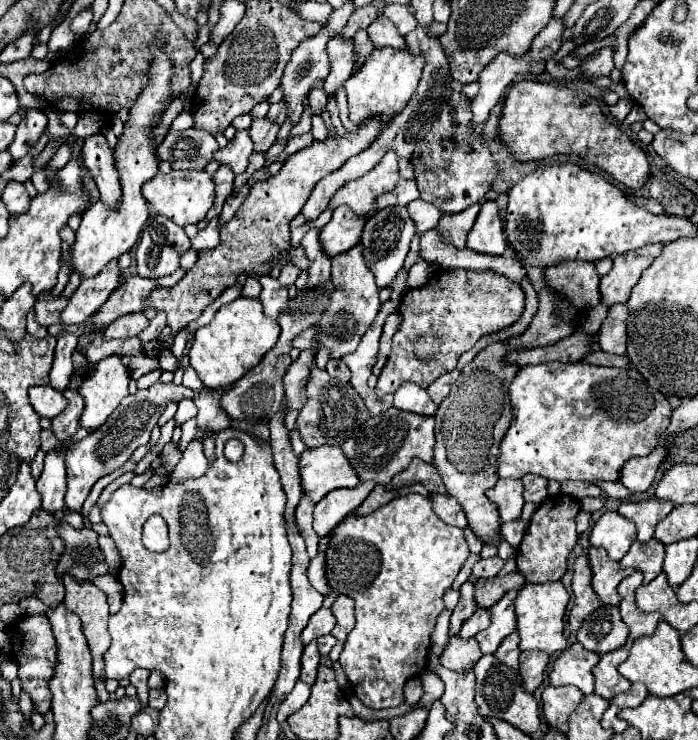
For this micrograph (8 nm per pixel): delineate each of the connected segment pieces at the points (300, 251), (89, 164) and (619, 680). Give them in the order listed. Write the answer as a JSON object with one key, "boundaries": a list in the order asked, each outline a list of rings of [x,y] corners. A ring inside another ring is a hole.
{"boundaries":[[[[298,246],[298,248],[290,254],[290,260],[292,260],[292,264],[296,264],[300,270],[306,270],[306,268],[310,266],[310,260],[308,260],[308,256],[304,254],[304,248],[302,248],[302,246]]],[[[92,134],[84,138],[82,154],[84,154],[84,166],[90,170],[100,190],[100,198],[104,198],[104,202],[112,206],[112,202],[120,198],[120,184],[116,182],[116,168],[112,166],[112,150],[104,134]]],[[[628,640],[620,650],[614,650],[614,652],[608,652],[606,656],[600,658],[600,662],[594,666],[592,674],[596,678],[596,694],[606,698],[608,702],[618,696],[618,694],[624,694],[628,688],[630,688],[630,682],[618,674],[618,664],[622,664],[628,654],[630,654],[630,648],[632,648],[632,640]]]]}

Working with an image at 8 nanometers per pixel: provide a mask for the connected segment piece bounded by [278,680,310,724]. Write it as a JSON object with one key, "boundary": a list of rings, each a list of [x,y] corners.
{"boundary":[[[298,680],[296,686],[294,686],[294,690],[286,696],[286,700],[278,708],[278,722],[284,724],[290,714],[294,714],[298,708],[302,708],[306,704],[308,696],[310,696],[310,686],[304,684],[302,680]]]}

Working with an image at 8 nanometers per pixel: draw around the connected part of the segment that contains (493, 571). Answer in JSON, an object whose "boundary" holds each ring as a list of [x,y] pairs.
{"boundary":[[[494,556],[494,558],[486,558],[486,560],[480,560],[474,564],[472,568],[472,576],[476,578],[492,578],[500,572],[500,568],[504,566],[504,560],[500,556]]]}

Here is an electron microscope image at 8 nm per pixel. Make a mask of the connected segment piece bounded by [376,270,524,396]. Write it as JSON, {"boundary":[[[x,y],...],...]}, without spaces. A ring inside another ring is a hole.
{"boundary":[[[438,270],[430,276],[430,280],[414,290],[408,290],[398,308],[402,316],[402,324],[392,340],[392,352],[386,360],[382,374],[378,376],[376,396],[384,396],[388,392],[396,392],[404,382],[416,382],[422,388],[428,388],[438,376],[456,368],[458,356],[470,350],[480,336],[498,332],[510,324],[514,324],[524,312],[524,292],[522,288],[496,274],[496,272],[476,272],[476,270]]]}

